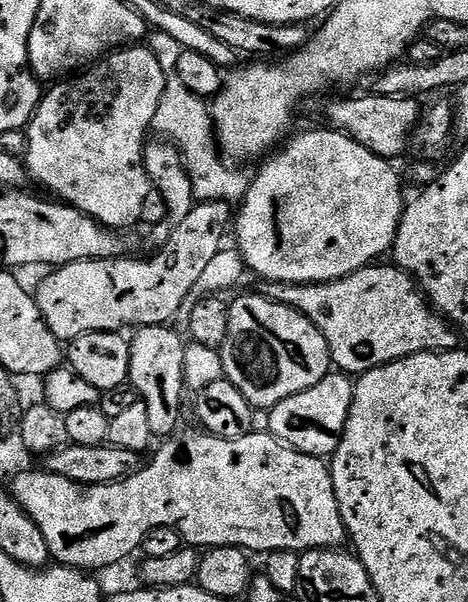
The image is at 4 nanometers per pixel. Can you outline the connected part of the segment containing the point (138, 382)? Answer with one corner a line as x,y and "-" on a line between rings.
156,324
150,328
137,328
129,340
131,366
128,383
132,384
134,390
137,391
140,403
147,406
147,419
151,422
151,434
155,438
169,438
178,431
177,423
181,420
181,395
186,395
187,392
183,374
186,341
183,336
181,340
180,334
172,332
171,329
172,327
164,324

